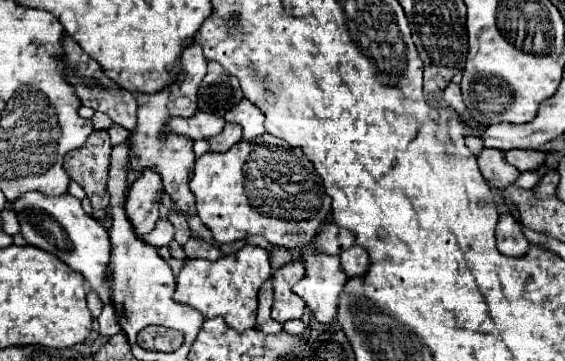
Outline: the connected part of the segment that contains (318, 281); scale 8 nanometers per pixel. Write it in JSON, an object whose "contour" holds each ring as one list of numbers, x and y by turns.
{"contour":[[314,241,302,249,302,259,306,263,306,275,292,287,292,291,306,301,320,323,332,323,338,295,348,277,342,275,338,257,318,251]]}

